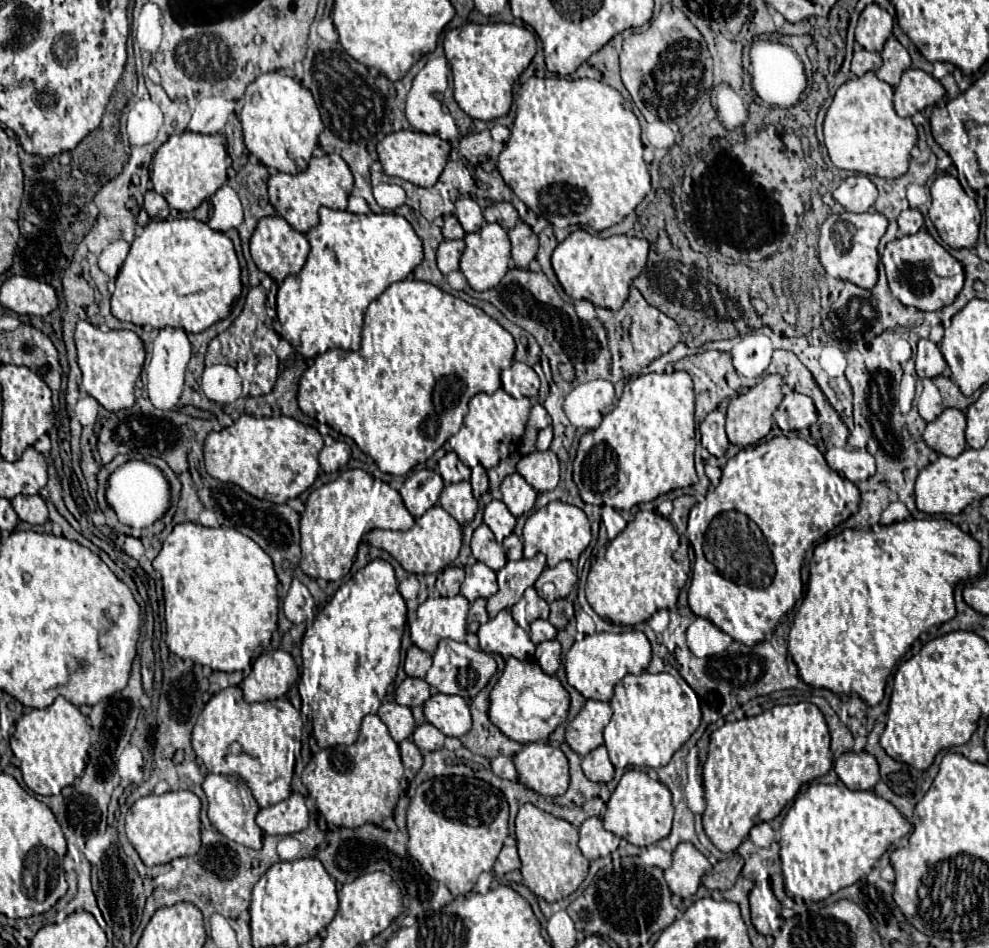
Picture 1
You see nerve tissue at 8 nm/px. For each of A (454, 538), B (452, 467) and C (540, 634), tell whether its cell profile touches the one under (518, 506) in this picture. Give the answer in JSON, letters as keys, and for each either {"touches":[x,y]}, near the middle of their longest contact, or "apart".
{"A":"apart","B":"apart","C":"apart"}

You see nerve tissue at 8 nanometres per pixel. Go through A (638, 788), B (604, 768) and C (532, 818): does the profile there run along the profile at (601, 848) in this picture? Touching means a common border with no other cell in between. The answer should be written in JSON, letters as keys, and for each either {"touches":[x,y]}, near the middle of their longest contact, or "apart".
{"A":{"touches":[608,830]},"B":"apart","C":{"touches":[578,846]}}

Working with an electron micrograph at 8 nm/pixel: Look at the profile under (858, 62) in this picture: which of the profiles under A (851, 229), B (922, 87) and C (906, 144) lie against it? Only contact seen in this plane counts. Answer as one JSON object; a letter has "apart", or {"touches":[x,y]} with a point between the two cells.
{"A":"apart","B":"apart","C":{"touches":[864,74]}}

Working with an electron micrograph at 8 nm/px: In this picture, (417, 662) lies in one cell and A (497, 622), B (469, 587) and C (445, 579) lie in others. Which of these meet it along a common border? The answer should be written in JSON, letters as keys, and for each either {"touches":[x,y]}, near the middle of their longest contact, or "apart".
{"A":"apart","B":"apart","C":"apart"}

